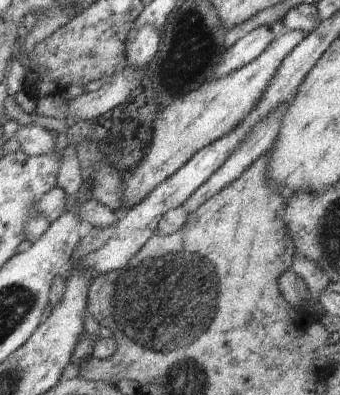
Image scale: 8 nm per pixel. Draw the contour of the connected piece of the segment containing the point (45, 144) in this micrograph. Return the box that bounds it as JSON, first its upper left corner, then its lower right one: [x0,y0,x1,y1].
[16,124,59,157]

